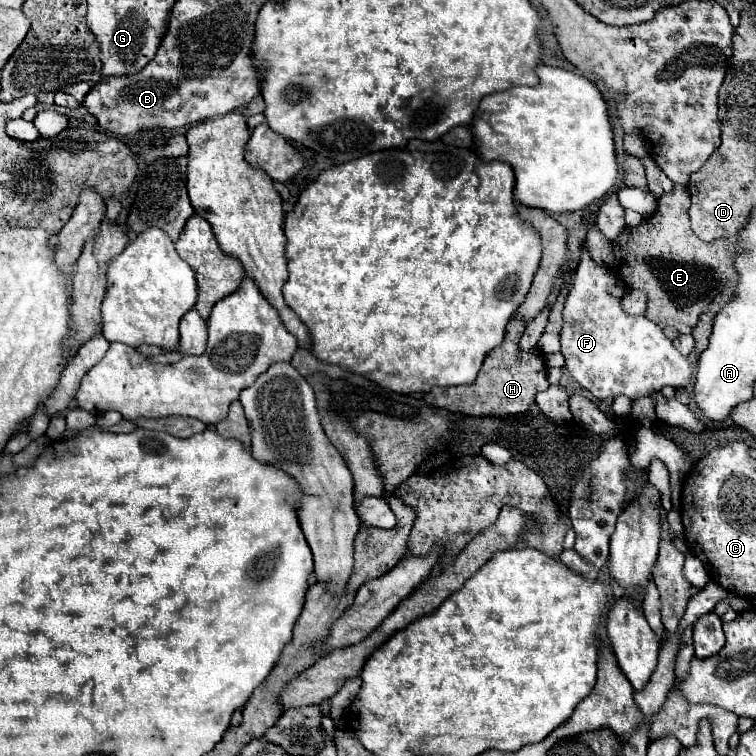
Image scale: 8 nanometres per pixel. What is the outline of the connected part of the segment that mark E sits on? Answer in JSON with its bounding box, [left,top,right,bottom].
[613,185,735,335]

